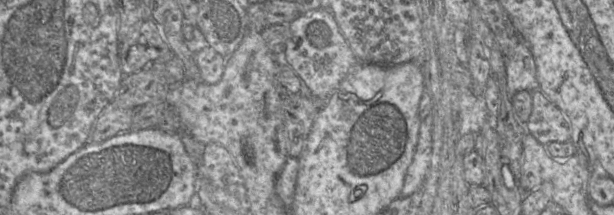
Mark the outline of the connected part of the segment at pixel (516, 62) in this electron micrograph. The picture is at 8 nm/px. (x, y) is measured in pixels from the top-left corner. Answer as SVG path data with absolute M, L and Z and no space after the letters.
M520 37L512 54L504 56L507 77L507 93L511 97L521 90L533 92L539 89L536 63L529 45Z

